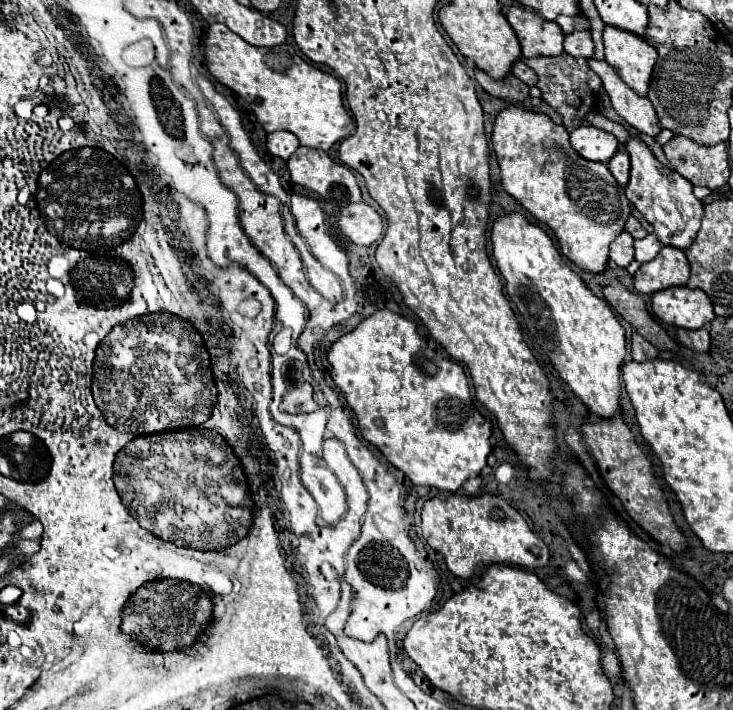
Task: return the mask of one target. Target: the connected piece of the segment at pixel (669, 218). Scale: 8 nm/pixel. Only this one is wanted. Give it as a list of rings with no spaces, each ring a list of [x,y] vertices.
[[[630,137],[626,143],[626,151],[632,161],[630,169],[630,183],[626,185],[626,197],[628,201],[644,215],[644,219],[654,227],[654,235],[662,245],[672,245],[680,251],[686,251],[692,241],[696,239],[696,233],[700,229],[702,221],[702,201],[698,201],[692,193],[692,183],[684,181],[680,173],[668,171],[662,163],[656,161],[652,151],[640,141]]]

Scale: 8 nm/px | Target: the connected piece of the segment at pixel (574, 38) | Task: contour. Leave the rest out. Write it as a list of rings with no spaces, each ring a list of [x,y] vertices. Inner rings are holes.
[[[574,31],[564,37],[564,51],[572,57],[592,57],[594,43],[590,31]]]

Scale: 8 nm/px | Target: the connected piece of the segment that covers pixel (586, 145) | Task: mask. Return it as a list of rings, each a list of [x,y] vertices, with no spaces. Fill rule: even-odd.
[[[582,125],[572,129],[570,145],[580,157],[588,161],[600,161],[600,163],[608,163],[608,159],[618,151],[616,137],[592,125]]]

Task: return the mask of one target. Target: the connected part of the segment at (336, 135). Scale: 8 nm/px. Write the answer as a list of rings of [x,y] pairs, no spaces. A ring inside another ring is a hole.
[[[214,23],[208,29],[204,57],[212,77],[250,105],[266,133],[284,129],[294,133],[300,145],[322,151],[354,133],[354,121],[344,109],[338,79],[306,63],[294,47],[252,47],[226,25]]]

